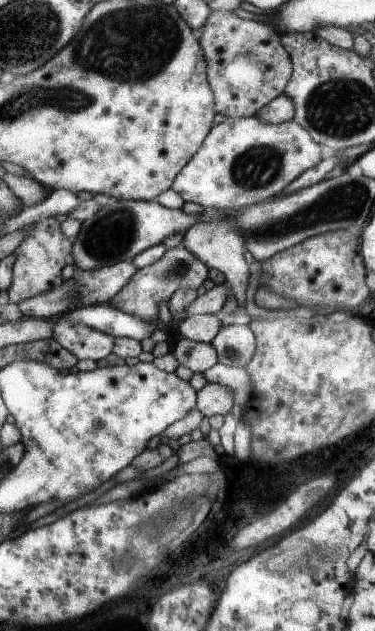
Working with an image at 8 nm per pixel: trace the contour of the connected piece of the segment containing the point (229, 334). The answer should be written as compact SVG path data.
M223 325L210 340L218 362L228 367L244 367L253 357L256 342L247 325Z

